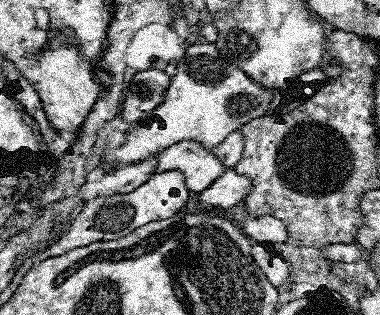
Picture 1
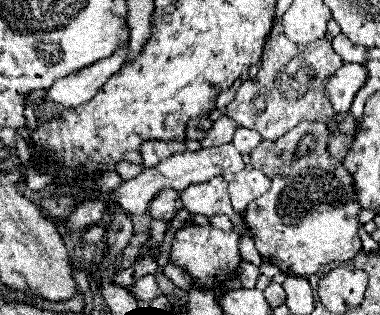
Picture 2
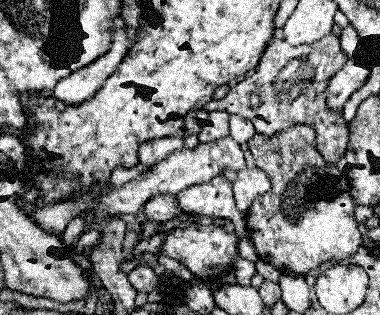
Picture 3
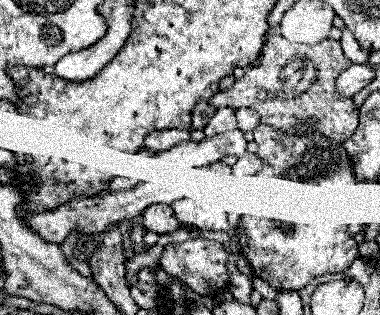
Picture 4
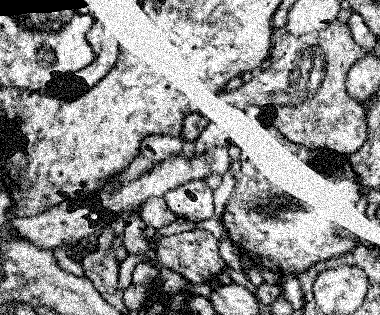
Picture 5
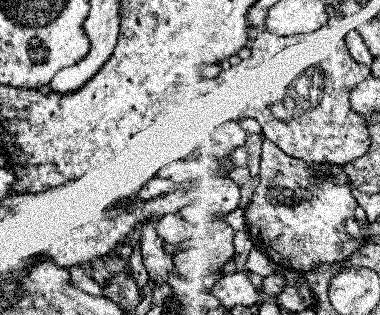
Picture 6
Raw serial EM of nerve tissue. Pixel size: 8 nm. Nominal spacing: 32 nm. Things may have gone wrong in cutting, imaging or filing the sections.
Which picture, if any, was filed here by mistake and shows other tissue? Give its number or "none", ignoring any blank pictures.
1

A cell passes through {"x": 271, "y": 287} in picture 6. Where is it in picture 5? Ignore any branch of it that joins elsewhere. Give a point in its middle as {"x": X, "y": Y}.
{"x": 268, "y": 293}

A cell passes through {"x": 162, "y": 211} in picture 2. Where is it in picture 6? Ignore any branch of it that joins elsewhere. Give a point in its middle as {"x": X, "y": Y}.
{"x": 173, "y": 230}

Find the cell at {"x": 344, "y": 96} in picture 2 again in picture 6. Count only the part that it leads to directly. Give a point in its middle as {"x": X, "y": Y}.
{"x": 374, "y": 96}

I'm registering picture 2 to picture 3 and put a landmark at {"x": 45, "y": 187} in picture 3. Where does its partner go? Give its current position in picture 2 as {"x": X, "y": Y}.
{"x": 49, "y": 175}

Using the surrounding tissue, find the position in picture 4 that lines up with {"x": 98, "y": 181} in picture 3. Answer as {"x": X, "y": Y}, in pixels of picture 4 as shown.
{"x": 96, "y": 188}

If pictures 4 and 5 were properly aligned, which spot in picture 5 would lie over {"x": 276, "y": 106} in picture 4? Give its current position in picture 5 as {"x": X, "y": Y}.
{"x": 285, "y": 111}

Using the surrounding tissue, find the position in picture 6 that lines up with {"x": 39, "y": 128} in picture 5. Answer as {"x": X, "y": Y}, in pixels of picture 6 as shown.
{"x": 42, "y": 123}

